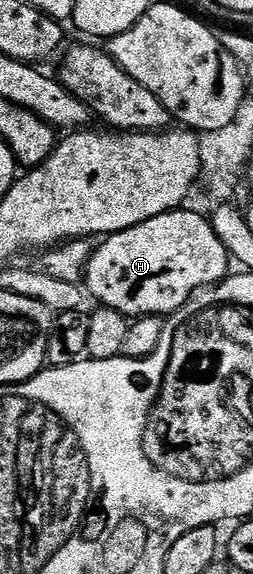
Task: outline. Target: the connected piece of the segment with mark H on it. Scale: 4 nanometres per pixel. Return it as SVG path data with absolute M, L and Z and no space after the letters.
M183 211L166 212L106 237L91 256L86 291L92 292L102 307L117 310L122 316L166 318L196 294L226 281L229 257L210 219Z

